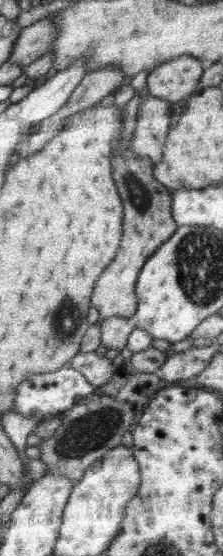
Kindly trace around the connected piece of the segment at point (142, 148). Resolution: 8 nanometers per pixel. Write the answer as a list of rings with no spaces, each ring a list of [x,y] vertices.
[[[147,97],[138,109],[137,123],[130,150],[140,157],[147,157],[153,164],[161,160],[170,128],[172,105],[163,99]]]

